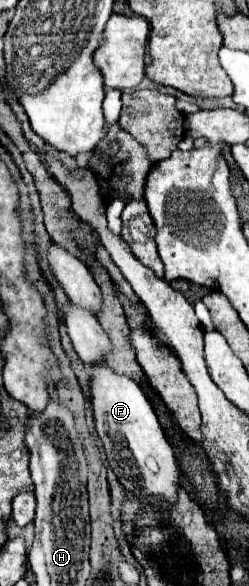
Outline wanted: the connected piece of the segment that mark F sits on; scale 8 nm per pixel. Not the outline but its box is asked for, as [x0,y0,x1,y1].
[89,362,179,502]

